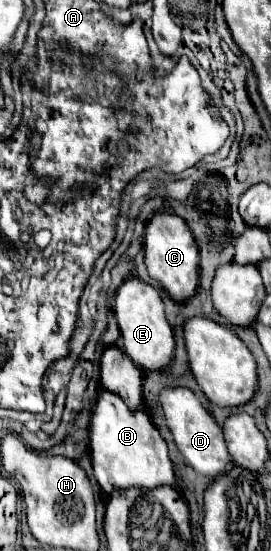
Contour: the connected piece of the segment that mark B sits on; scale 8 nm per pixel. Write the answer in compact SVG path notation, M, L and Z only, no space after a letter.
M102 391L92 411L90 423L90 455L98 485L106 495L116 489L144 487L154 489L160 485L176 487L174 467L168 457L168 447L158 429L152 425L144 411L130 411L118 395Z

